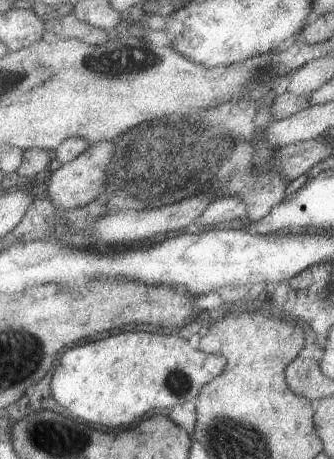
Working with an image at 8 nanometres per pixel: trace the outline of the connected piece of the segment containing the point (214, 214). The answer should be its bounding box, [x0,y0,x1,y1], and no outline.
[198,196,249,228]

